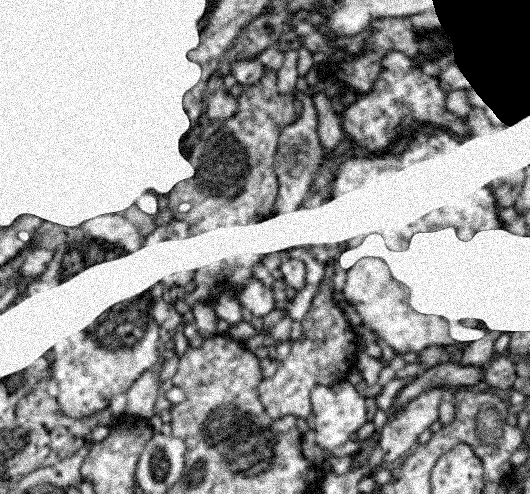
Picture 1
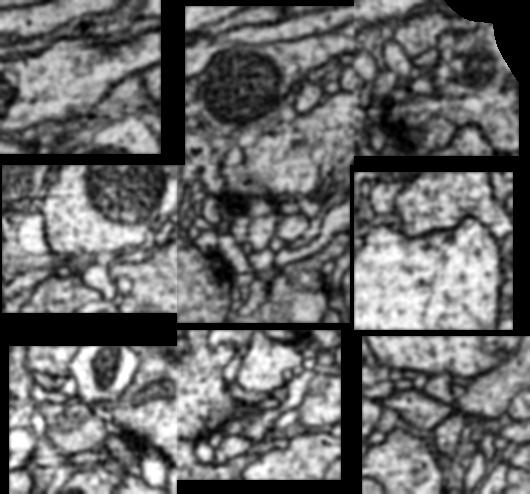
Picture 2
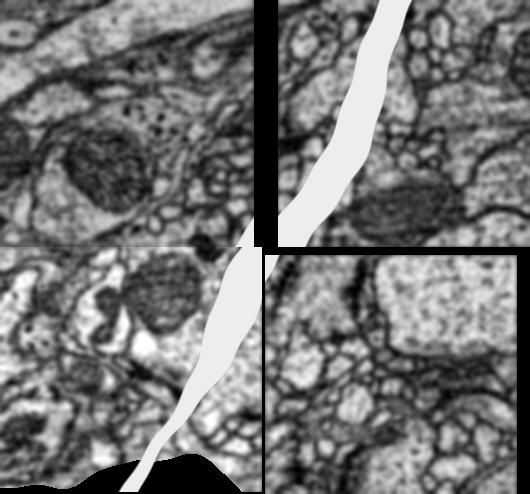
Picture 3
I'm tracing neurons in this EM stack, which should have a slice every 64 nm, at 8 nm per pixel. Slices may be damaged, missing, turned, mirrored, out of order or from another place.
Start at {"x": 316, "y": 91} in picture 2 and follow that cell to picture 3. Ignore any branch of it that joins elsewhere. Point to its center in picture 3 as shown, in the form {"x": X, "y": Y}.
{"x": 304, "y": 42}

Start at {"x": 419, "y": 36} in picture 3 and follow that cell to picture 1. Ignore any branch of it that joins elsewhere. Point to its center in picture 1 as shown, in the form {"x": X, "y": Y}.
{"x": 273, "y": 59}

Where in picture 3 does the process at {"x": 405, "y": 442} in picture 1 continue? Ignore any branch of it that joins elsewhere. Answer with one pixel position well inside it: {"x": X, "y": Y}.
{"x": 357, "y": 404}

